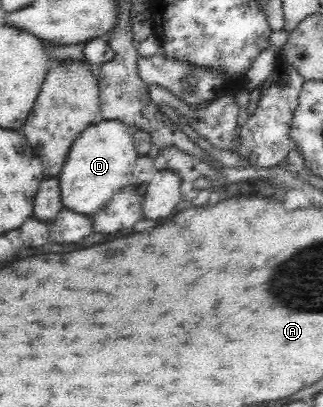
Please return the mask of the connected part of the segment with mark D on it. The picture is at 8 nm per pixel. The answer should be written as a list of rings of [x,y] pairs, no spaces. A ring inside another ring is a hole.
[[[103,119],[86,128],[84,135],[71,146],[60,172],[60,197],[64,208],[72,209],[76,213],[96,213],[114,193],[131,183],[136,162],[140,156],[134,147],[132,136],[133,131],[118,120]]]

